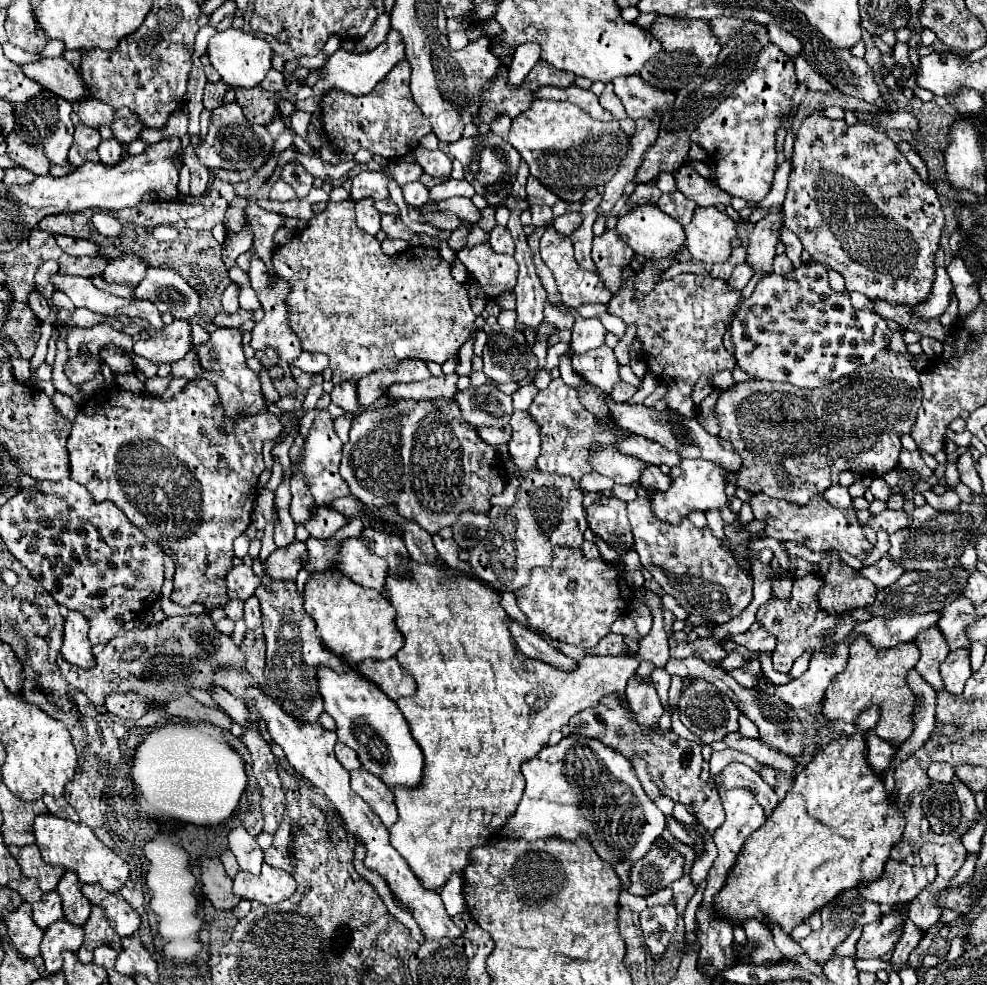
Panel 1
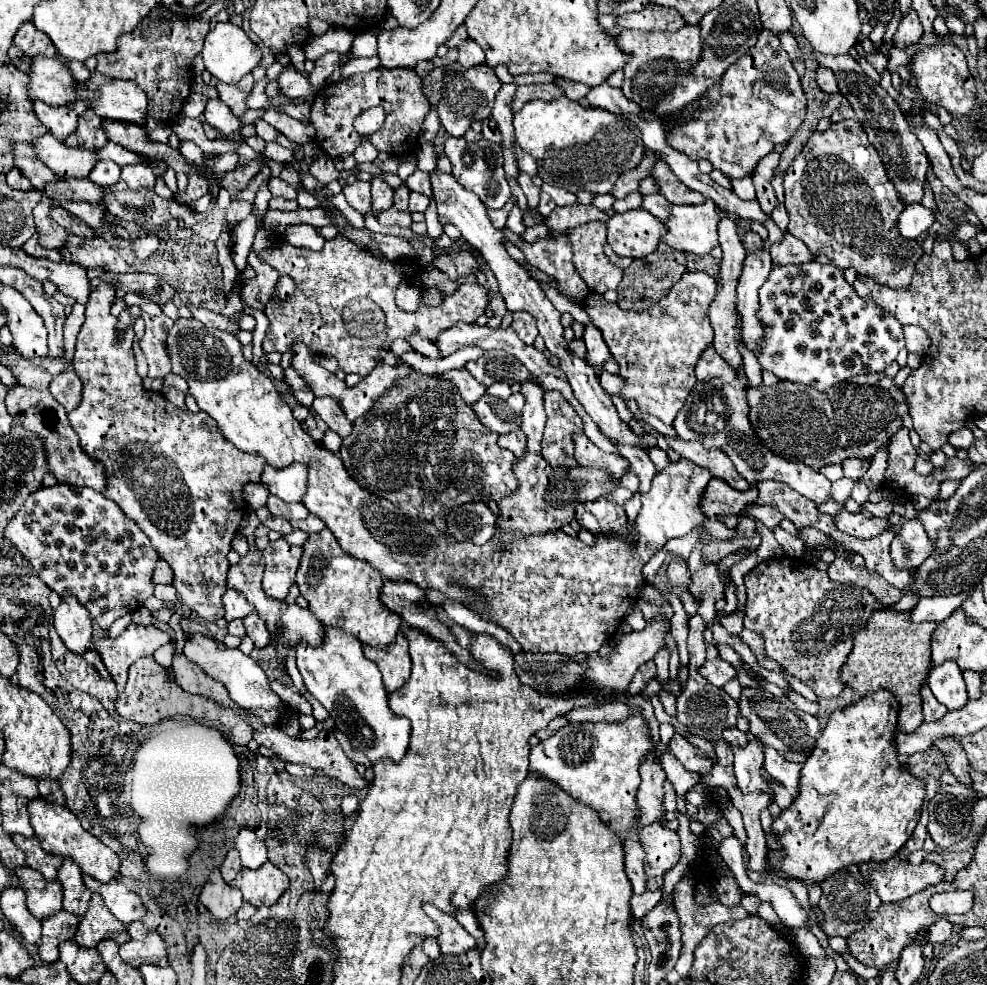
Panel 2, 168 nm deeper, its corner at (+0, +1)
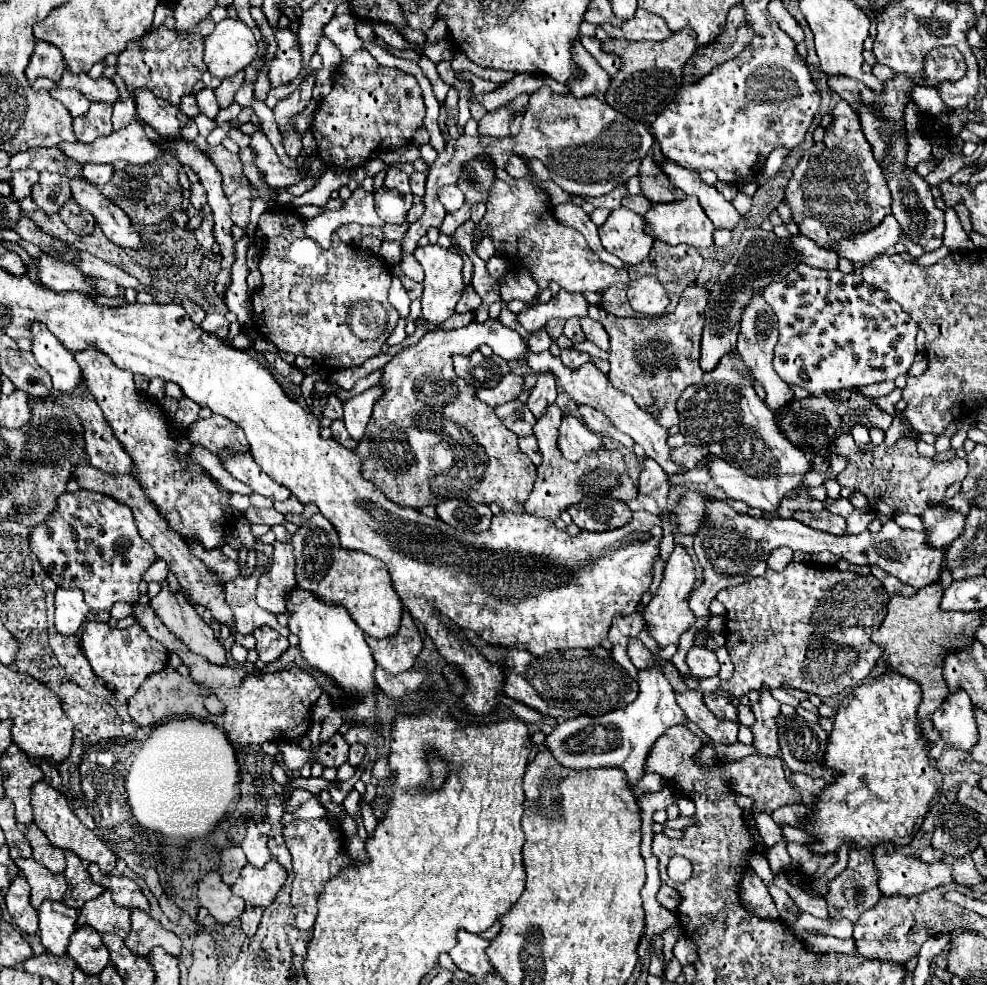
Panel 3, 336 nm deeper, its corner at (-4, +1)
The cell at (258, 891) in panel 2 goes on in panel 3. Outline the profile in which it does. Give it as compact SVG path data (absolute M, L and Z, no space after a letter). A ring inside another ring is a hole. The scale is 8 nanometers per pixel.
M271 859L261 869L247 863L241 869L241 875L235 881L235 885L231 887L231 891L237 897L245 899L247 905L267 907L275 901L275 895L279 893L285 879L287 879L287 871L275 859Z

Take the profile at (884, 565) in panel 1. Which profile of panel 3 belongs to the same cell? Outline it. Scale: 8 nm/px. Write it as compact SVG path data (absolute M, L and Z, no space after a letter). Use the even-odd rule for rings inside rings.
M943 505L929 507L923 513L923 525L929 533L929 543L935 547L949 545L953 539L957 539L963 533L965 527L965 515L951 511Z

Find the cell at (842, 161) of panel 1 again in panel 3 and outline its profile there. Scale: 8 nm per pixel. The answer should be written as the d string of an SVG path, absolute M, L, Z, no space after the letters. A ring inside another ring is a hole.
M847 101L833 107L833 121L825 129L825 139L805 151L799 165L793 169L785 199L791 205L793 221L801 233L819 247L829 249L841 237L869 231L891 213L891 191L887 179L873 157L859 117Z

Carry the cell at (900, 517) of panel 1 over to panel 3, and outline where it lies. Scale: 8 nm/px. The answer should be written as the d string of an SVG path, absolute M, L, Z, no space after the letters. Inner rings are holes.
M797 511L797 521L803 523L803 525L809 525L813 529L819 529L819 531L826 531L835 535L843 535L846 531L845 519L829 513L829 511L817 511L817 513Z

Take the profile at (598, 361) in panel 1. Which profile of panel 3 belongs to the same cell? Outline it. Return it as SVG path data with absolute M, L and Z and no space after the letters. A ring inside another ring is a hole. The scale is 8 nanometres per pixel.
M583 317L579 323L581 323L581 329L589 341L593 341L603 351L609 349L609 337L607 337L607 331L601 327L601 323L593 321L591 317Z

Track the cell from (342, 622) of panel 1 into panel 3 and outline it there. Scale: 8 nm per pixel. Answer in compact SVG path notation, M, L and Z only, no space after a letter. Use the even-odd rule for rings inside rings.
M321 513L307 519L291 537L291 543L297 561L295 579L301 589L315 593L325 603L343 605L351 619L369 637L383 639L399 631L403 603L391 585L391 575L387 573L387 565L383 565L383 561L361 551L343 549L335 527Z

